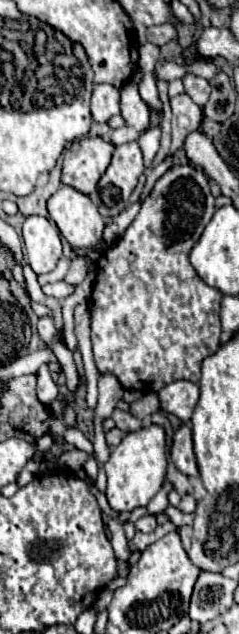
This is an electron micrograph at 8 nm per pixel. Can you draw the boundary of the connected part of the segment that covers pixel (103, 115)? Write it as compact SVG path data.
M97 84L93 90L93 98L91 98L91 114L95 118L95 122L103 124L109 122L109 118L121 114L121 106L119 106L119 88L111 86L111 84Z

